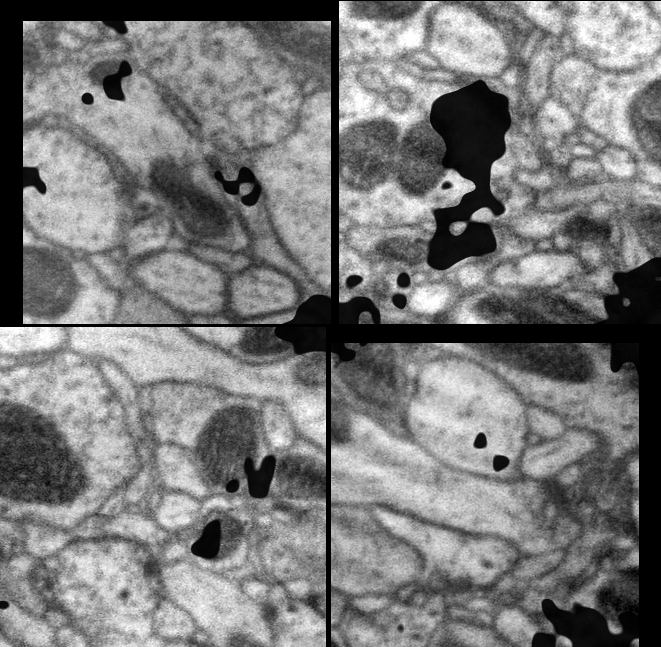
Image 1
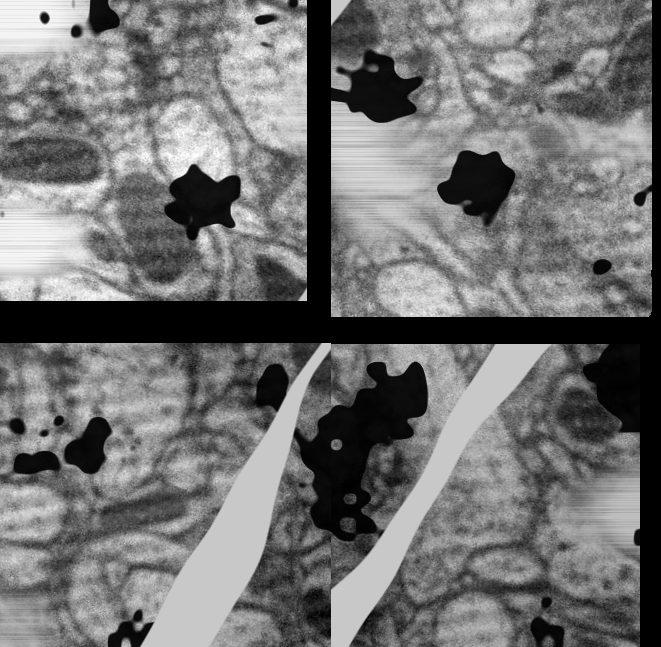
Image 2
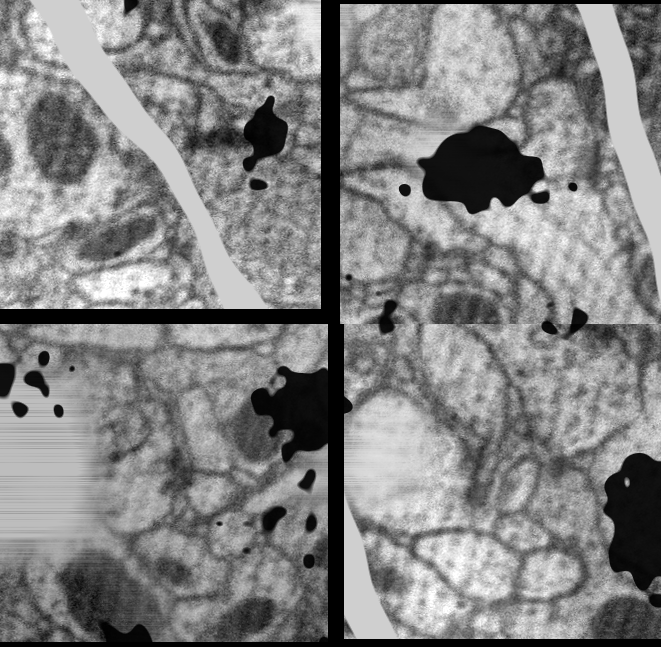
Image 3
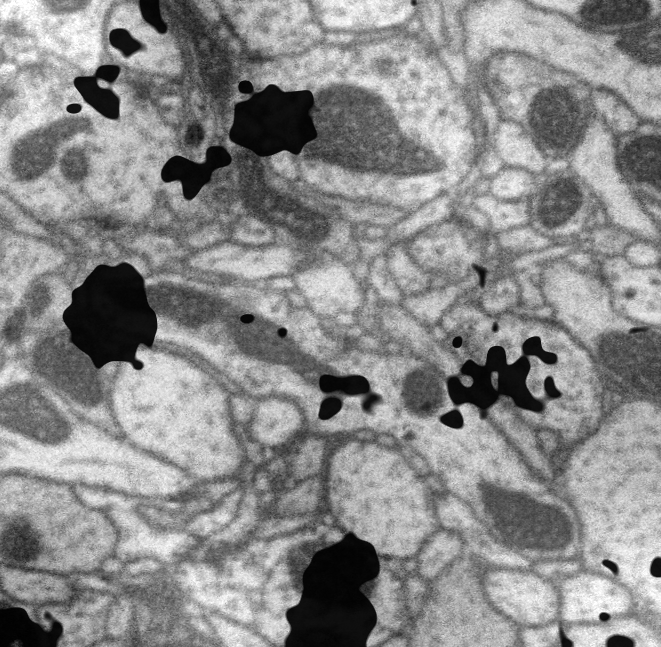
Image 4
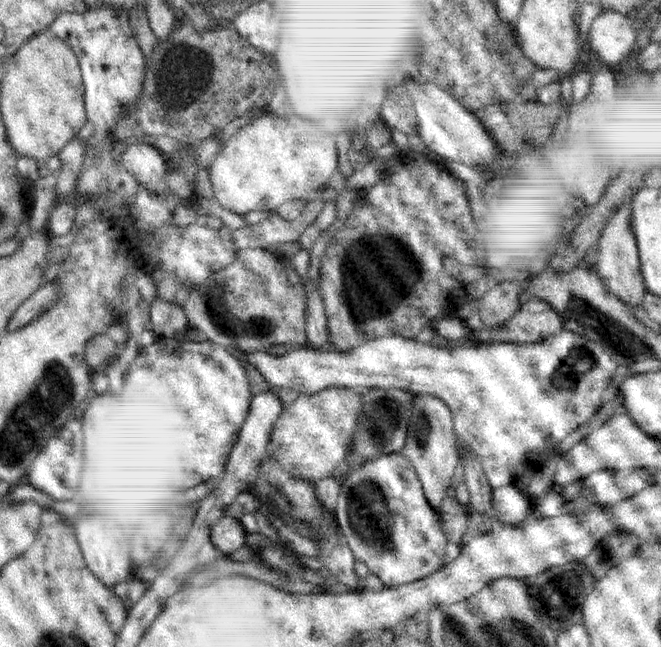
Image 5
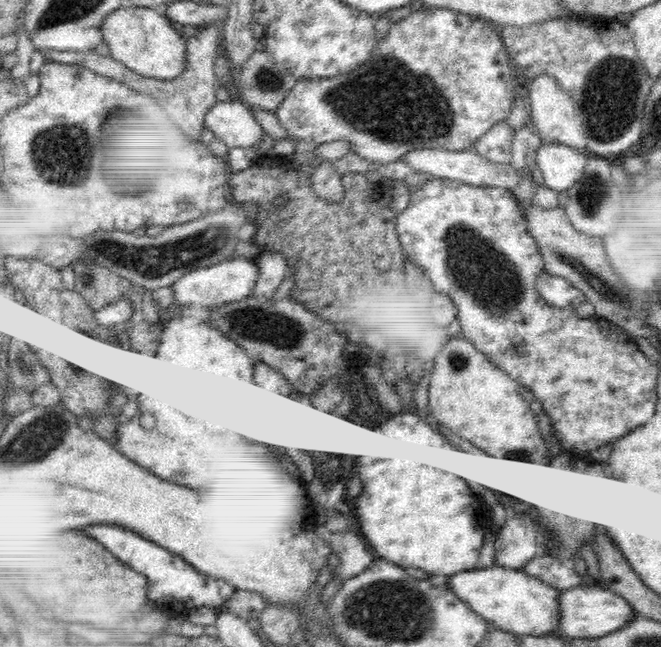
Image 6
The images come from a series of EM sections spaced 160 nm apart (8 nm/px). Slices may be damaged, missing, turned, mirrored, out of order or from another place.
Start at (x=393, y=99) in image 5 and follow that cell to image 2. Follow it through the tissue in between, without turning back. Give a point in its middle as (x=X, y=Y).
(x=442, y=131)

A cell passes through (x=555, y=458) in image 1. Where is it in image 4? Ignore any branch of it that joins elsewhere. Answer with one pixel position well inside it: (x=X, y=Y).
(x=274, y=421)

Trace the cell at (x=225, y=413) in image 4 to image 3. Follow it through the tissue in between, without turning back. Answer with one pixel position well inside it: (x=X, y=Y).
(x=472, y=75)

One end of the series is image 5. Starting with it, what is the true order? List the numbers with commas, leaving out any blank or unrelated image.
5, 2, 3, 6, 1, 4

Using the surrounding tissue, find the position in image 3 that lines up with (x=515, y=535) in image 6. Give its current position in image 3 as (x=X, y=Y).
(x=504, y=497)

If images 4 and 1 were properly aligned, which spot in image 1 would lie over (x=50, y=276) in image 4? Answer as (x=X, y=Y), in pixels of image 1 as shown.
(x=389, y=277)

